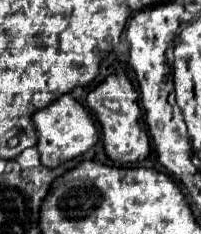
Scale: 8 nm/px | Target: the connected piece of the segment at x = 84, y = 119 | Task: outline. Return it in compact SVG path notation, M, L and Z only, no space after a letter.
M65 94L51 106L35 112L33 120L35 120L37 134L39 134L37 148L41 152L41 164L47 168L57 168L57 166L85 154L99 140L99 132L97 132L97 126L91 118L89 110L83 104L79 104L77 100L73 100L71 94Z

